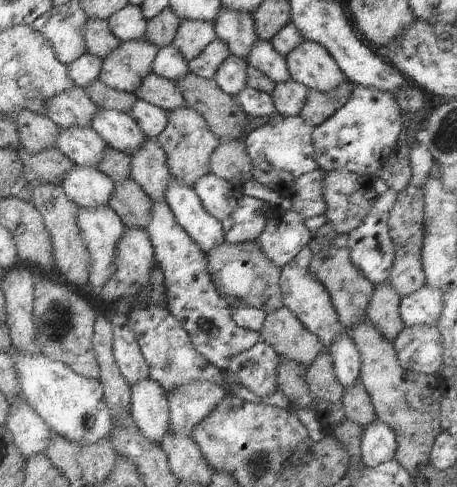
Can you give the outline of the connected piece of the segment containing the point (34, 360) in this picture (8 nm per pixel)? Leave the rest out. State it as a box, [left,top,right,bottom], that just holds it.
[8,348,113,444]

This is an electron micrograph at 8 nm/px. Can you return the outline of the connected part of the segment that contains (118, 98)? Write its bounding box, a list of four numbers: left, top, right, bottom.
[85,79,138,113]

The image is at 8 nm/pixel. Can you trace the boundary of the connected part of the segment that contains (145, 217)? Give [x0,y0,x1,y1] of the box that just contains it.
[108,178,153,232]

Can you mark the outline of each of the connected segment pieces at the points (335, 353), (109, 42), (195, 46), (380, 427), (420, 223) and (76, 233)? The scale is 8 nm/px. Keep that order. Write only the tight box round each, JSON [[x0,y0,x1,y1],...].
[[326,333,362,386],[82,17,122,60],[173,19,216,61],[360,419,396,468],[388,185,427,298],[31,184,90,286]]

